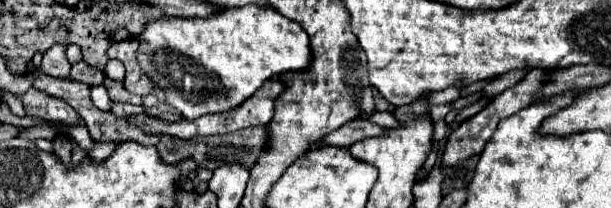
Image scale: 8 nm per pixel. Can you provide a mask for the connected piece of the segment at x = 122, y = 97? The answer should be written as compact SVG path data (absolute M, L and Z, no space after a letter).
M106 77L106 79L104 79L104 87L106 87L108 95L110 95L110 101L114 101L114 103L122 101L122 103L142 105L142 97L140 97L140 95L132 95L132 93L128 93L128 91L124 89L122 81L112 81L112 79Z

